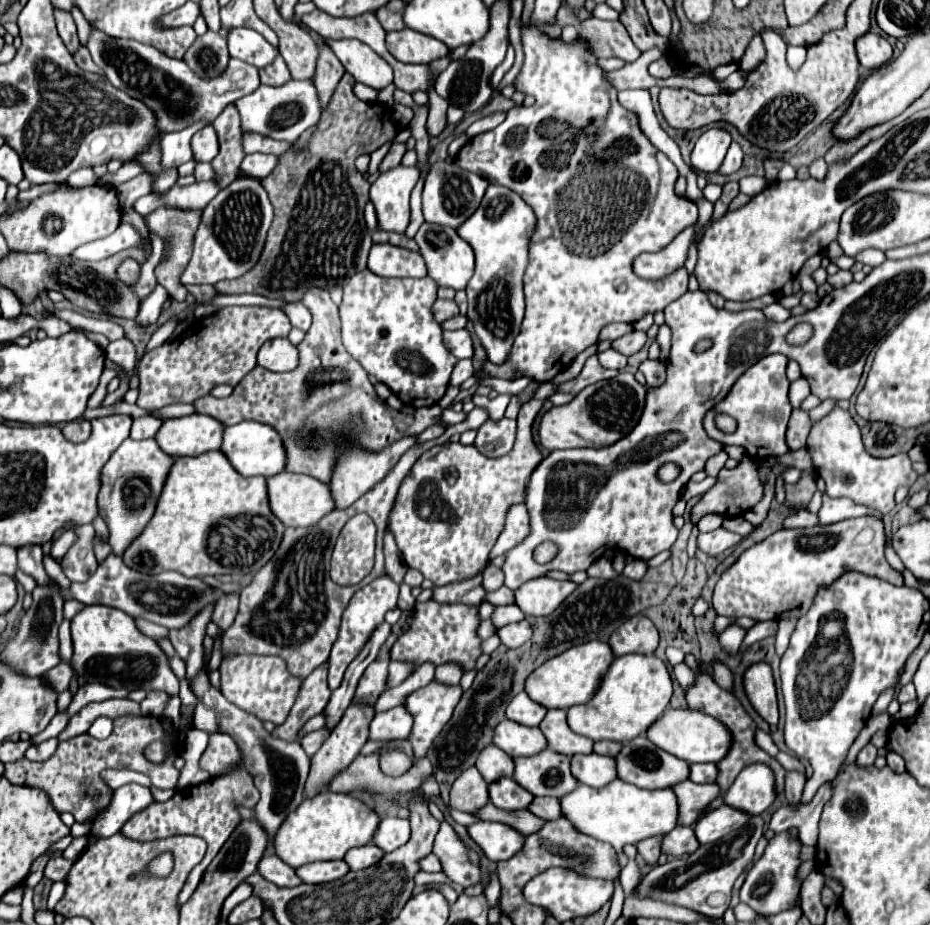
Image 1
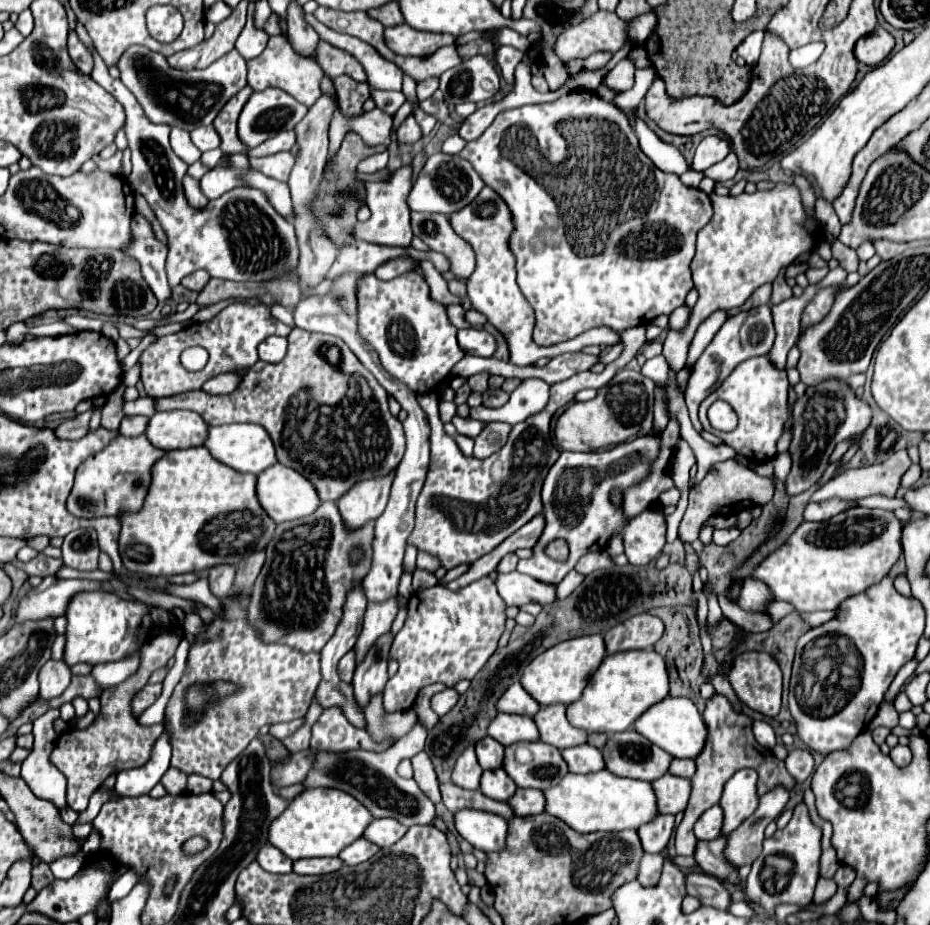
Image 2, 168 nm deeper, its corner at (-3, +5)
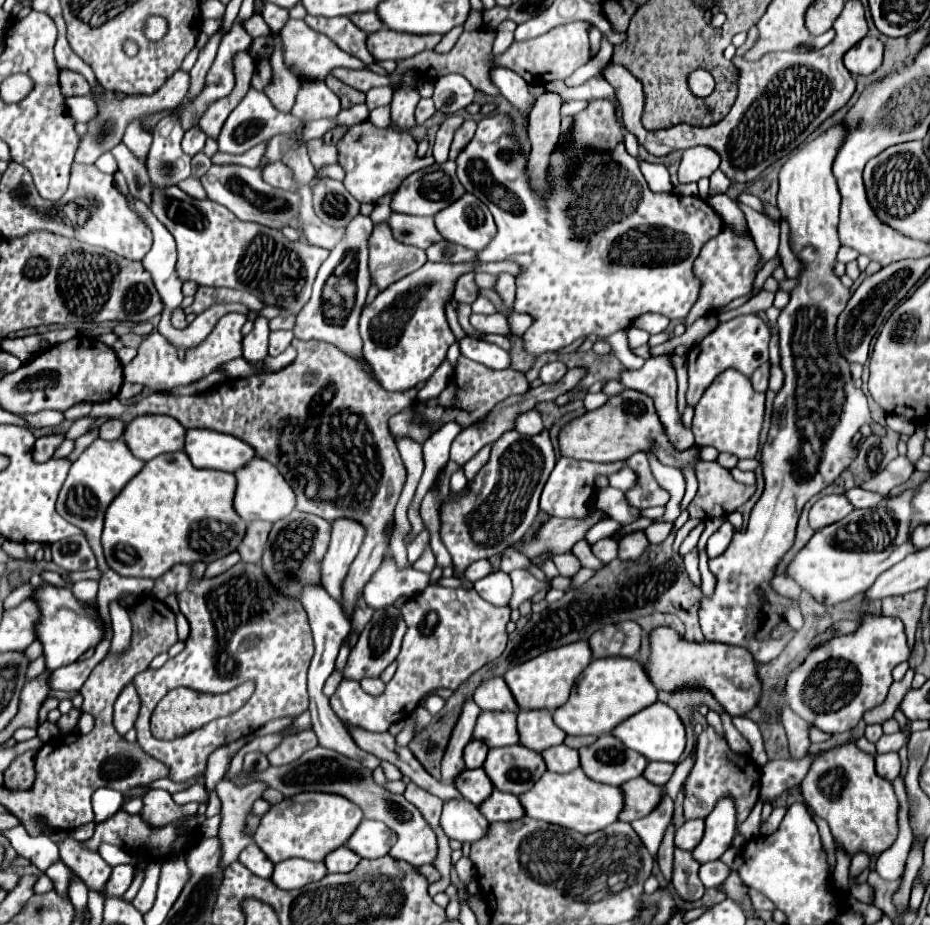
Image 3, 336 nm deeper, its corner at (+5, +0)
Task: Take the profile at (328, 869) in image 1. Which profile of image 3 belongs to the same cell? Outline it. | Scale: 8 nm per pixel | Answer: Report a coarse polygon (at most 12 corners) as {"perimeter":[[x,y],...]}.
{"perimeter":[[287,859],[275,865],[279,889],[299,889],[323,879],[323,863]]}

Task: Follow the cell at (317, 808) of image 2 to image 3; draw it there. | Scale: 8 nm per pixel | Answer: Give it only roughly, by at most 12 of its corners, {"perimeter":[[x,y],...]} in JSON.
{"perimeter":[[341,795],[285,797],[255,843],[273,863],[323,861],[363,811]]}

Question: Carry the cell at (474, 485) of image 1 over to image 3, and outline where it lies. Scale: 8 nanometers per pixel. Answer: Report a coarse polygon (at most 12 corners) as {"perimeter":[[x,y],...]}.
{"perimeter":[[513,429],[441,541],[463,575],[525,537],[555,461],[547,431]]}

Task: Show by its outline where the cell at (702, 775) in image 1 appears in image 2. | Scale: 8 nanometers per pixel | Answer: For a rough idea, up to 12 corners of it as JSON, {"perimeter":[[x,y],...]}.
{"perimeter":[[695,760],[671,762],[669,772],[681,778],[693,778]]}

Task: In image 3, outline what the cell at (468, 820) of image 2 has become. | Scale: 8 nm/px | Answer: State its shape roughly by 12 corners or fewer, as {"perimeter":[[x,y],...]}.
{"perimeter":[[443,803],[441,827],[449,839],[473,843],[489,823],[473,803]]}

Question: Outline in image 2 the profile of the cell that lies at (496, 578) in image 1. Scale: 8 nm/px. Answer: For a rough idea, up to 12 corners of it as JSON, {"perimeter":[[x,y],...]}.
{"perimeter":[[515,554],[503,556],[497,566],[499,574],[513,572],[517,566]]}

